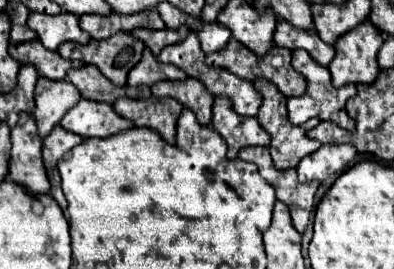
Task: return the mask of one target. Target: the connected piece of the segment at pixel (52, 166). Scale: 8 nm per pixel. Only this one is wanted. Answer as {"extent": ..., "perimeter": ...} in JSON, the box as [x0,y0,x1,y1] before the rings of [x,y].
{"extent":[43,125,83,211],"perimeter":[[[57,125],[57,129],[53,129],[45,139],[43,139],[43,163],[47,169],[47,177],[51,181],[51,195],[55,197],[55,201],[59,203],[59,207],[65,211],[67,209],[67,201],[63,197],[61,191],[61,177],[57,171],[57,161],[69,151],[73,149],[77,143],[81,143],[83,139],[77,137],[77,133],[69,133],[65,131],[61,125]]]}

